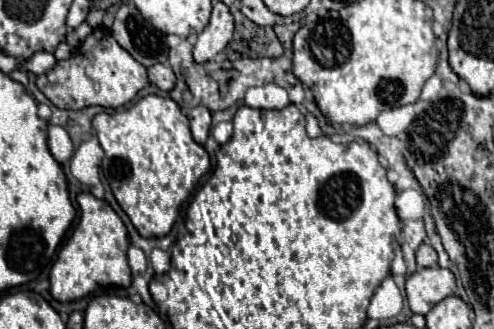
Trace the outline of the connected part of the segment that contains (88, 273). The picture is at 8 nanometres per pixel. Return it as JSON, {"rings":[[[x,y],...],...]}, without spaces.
{"rings":[[[90,192],[78,194],[80,222],[70,240],[62,246],[58,260],[50,272],[50,292],[58,302],[74,302],[92,294],[98,286],[124,286],[132,284],[132,272],[126,260],[130,246],[128,230],[122,218],[110,208],[106,200],[94,198]]]}

